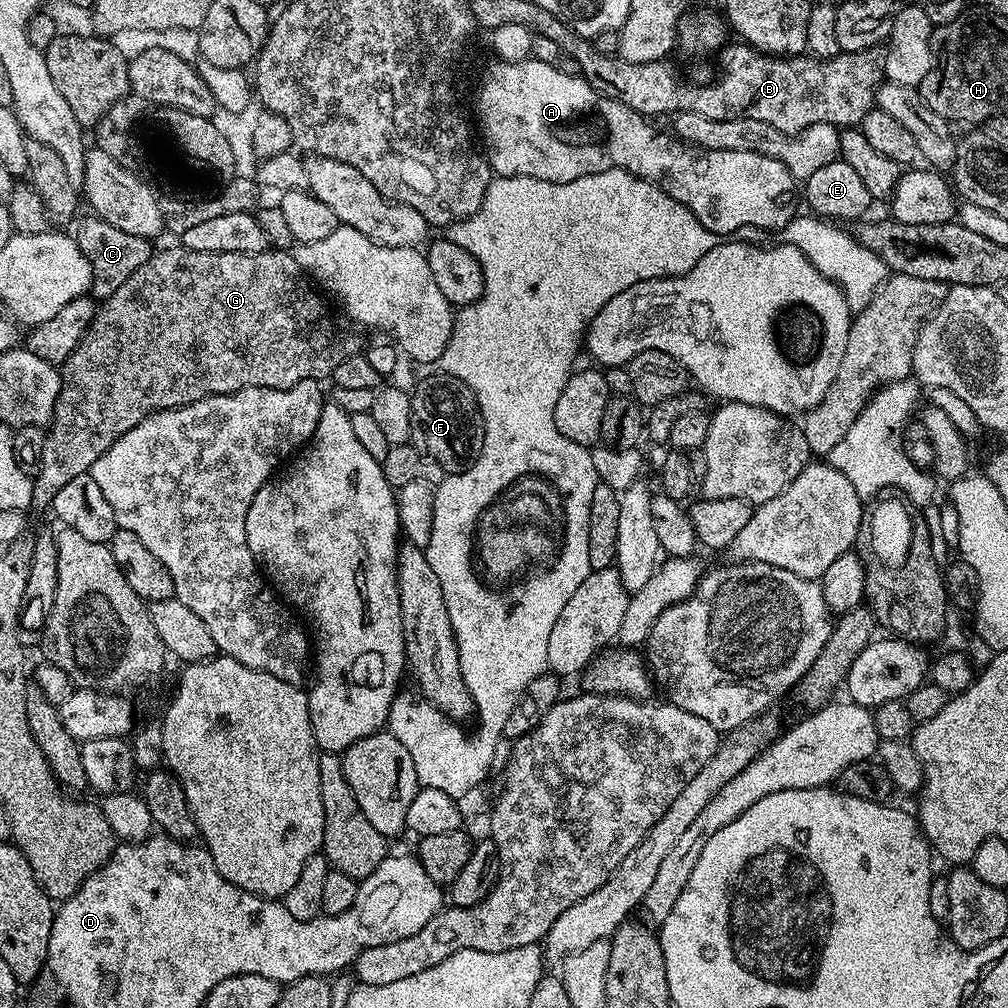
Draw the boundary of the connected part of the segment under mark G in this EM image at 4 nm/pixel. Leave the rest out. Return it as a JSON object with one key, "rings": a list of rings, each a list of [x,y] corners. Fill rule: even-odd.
{"rings":[[[175,247],[164,248],[161,252],[160,249],[153,251],[151,258],[142,266],[138,266],[138,270],[134,270],[134,274],[130,274],[130,278],[126,278],[126,282],[122,282],[122,286],[118,286],[118,290],[114,290],[114,294],[110,294],[107,300],[97,307],[96,317],[92,319],[88,332],[80,339],[80,344],[64,360],[59,369],[58,402],[54,406],[52,419],[46,428],[40,467],[36,469],[32,482],[32,502],[37,509],[39,507],[47,509],[52,503],[54,494],[58,494],[58,490],[62,490],[62,486],[66,486],[70,478],[91,473],[94,462],[102,458],[106,450],[110,450],[112,443],[122,438],[126,430],[138,426],[138,422],[142,422],[142,418],[146,418],[151,412],[160,412],[163,408],[181,408],[207,396],[225,396],[243,388],[289,388],[303,380],[323,381],[331,377],[332,371],[340,362],[361,351],[362,343],[360,344],[358,337],[351,336],[348,332],[340,332],[335,318],[328,313],[328,308],[324,305],[325,297],[310,283],[309,277],[298,266],[295,255],[291,251],[269,250],[254,254],[238,254]]]}

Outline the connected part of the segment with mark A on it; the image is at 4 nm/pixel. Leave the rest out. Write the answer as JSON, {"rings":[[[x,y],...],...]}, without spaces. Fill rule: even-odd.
{"rings":[[[531,58],[509,64],[492,62],[476,92],[476,120],[483,151],[496,176],[529,176],[565,184],[602,170],[625,168],[643,180],[659,182],[666,195],[682,202],[682,206],[690,209],[694,218],[698,218],[698,222],[718,238],[731,237],[739,233],[736,232],[739,228],[779,230],[788,225],[798,212],[798,184],[782,162],[757,152],[698,148],[673,138],[667,131],[655,132],[648,125],[651,123],[640,113],[630,110],[630,106],[603,95],[582,75],[562,74],[555,64]]]}

